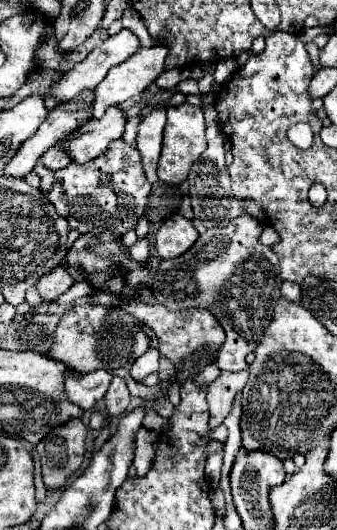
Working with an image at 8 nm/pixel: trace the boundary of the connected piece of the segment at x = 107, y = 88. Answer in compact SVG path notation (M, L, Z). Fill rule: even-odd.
M140 47L132 57L128 57L126 61L122 61L120 65L112 67L108 71L108 75L104 77L104 81L94 89L94 105L92 105L92 115L94 119L100 119L102 113L116 103L122 103L130 97L140 95L144 89L148 89L148 85L164 71L164 59L166 59L168 47Z

